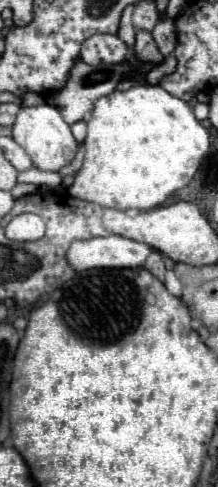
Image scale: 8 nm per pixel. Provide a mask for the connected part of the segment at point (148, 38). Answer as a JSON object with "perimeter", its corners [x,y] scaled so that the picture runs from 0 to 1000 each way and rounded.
{"perimeter":[[[633,66],[624,70],[624,99],[615,103],[624,103],[633,123],[651,123],[651,127],[706,127],[706,131],[752,127],[752,115],[706,94],[706,78],[688,66]]]}

